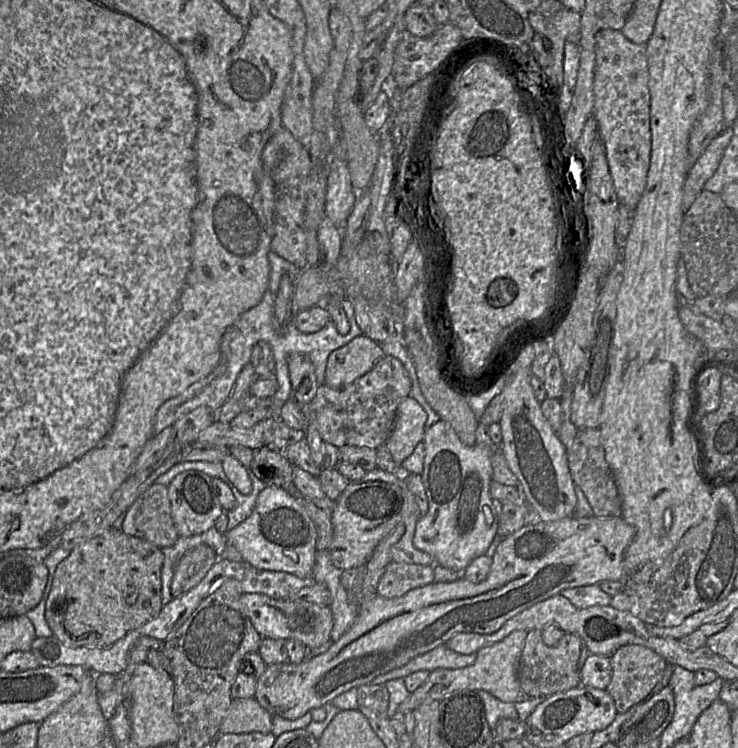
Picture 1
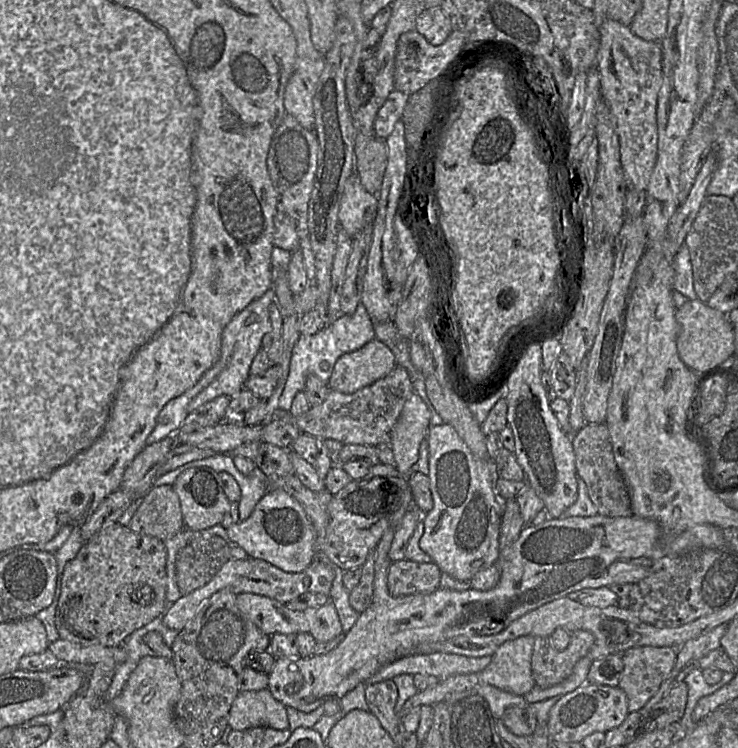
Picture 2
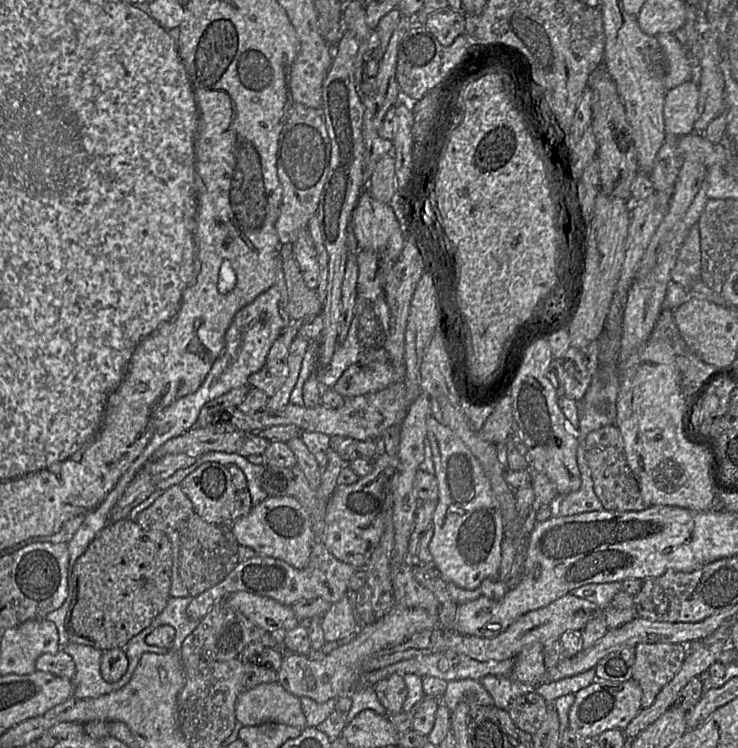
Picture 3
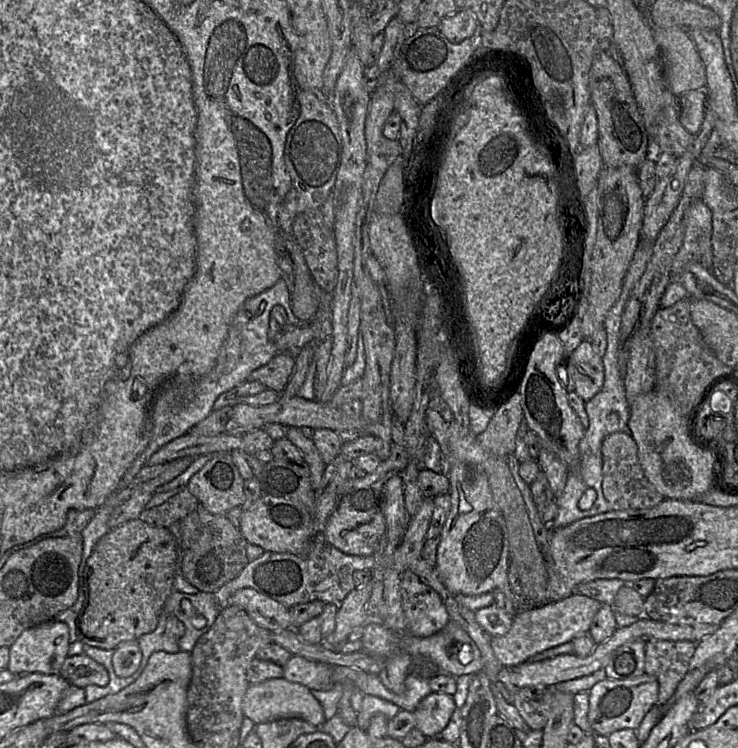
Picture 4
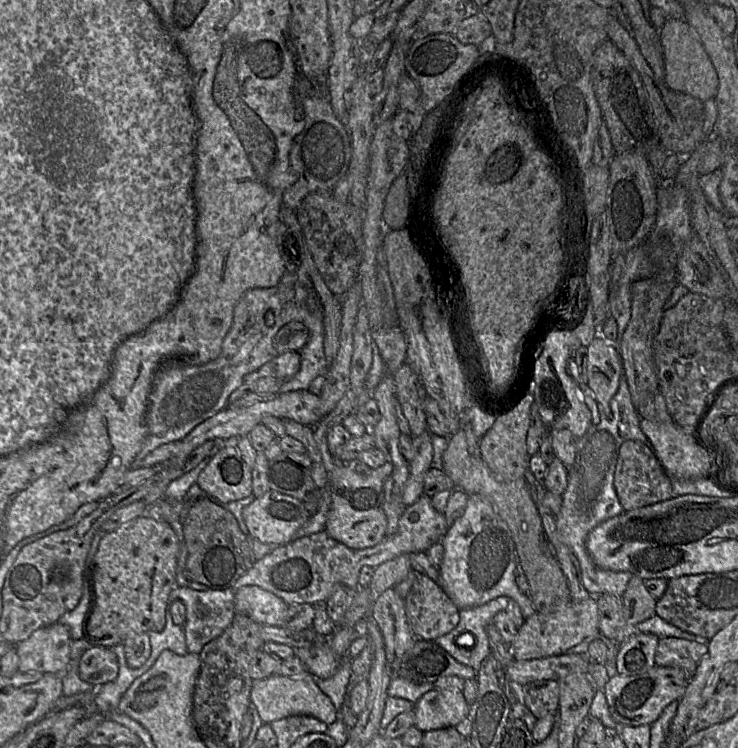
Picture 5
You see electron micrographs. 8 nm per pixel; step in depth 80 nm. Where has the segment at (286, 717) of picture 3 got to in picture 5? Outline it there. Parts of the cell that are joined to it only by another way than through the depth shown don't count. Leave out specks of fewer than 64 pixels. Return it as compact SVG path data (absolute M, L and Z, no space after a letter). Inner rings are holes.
M309 672L296 677L272 675L253 681L249 701L264 724L295 715L311 716L327 725L338 718L338 711L331 699L321 691L317 685L317 679Z

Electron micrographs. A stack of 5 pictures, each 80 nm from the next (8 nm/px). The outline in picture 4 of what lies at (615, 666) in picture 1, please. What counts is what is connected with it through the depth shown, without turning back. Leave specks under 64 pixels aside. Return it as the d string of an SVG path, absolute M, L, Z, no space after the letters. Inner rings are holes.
M651 640L645 647L645 674L653 675L659 683L658 703L665 704L674 694L679 682L690 670L696 643L687 640Z

